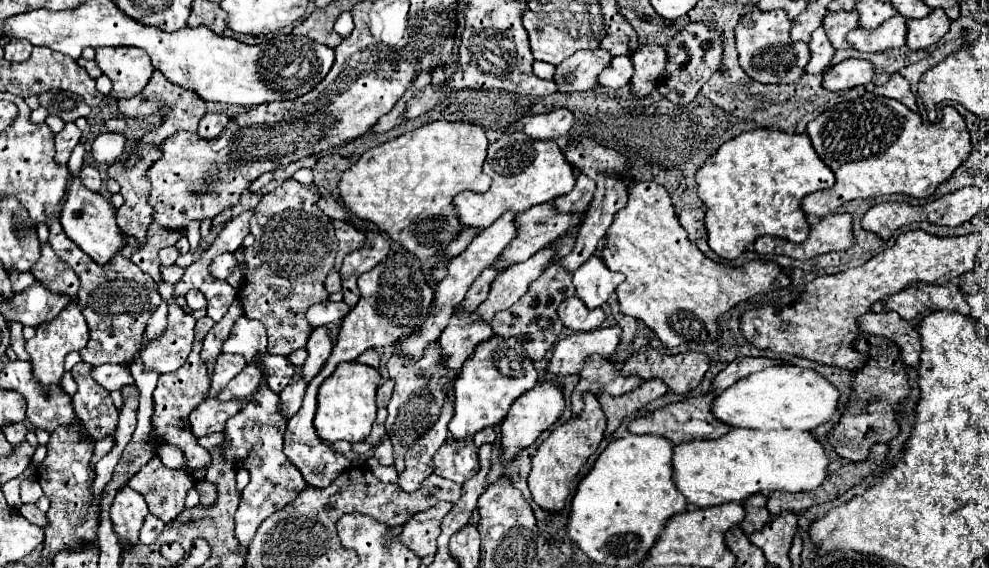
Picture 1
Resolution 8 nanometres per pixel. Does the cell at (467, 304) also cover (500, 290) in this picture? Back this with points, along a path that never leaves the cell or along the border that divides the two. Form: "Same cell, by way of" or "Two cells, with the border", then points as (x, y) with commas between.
Two cells, with the border (472, 314), (485, 302), (485, 299), (487, 299), (491, 288), (491, 283), (493, 283), (495, 277), (498, 277), (500, 275), (500, 272)

